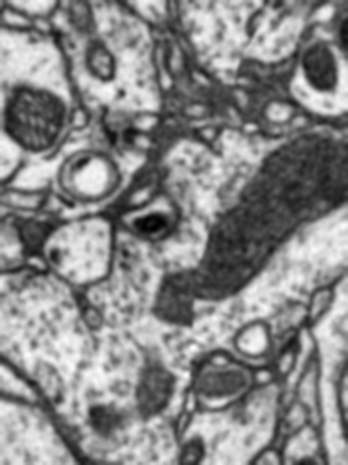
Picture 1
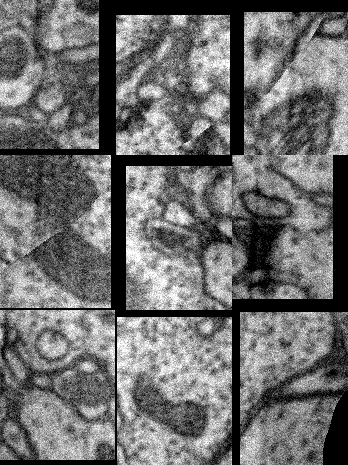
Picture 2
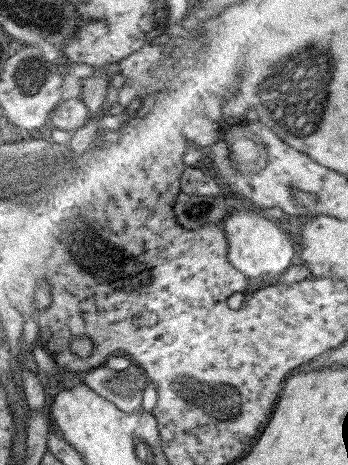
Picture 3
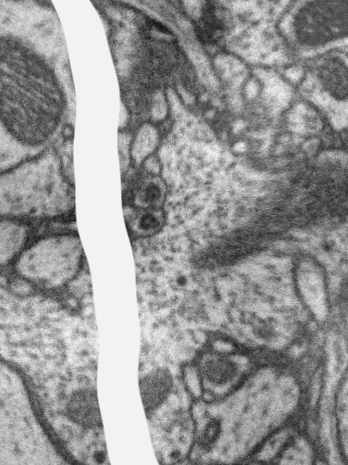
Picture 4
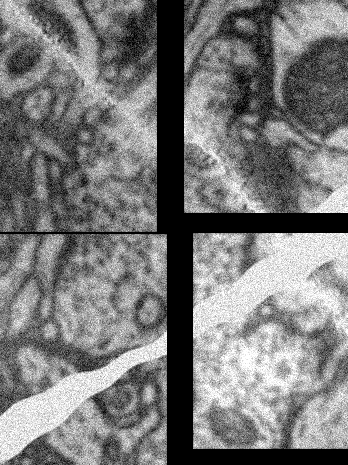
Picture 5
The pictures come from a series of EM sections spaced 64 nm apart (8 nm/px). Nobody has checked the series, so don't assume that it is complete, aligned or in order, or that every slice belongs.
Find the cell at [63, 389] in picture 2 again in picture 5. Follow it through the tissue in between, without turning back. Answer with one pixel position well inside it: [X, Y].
[120, 399]

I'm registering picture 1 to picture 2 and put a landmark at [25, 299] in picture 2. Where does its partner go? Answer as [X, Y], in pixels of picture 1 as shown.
[274, 297]

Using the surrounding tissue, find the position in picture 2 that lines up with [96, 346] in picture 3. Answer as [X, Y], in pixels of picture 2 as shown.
[68, 347]

